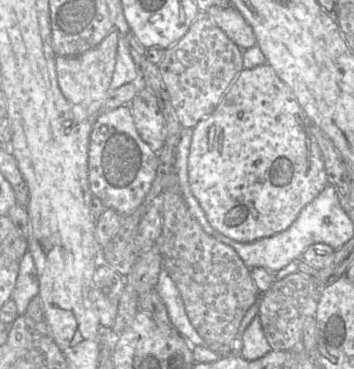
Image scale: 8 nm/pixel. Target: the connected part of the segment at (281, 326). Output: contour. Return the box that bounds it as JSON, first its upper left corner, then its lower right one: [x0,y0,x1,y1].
[258,272,321,351]

